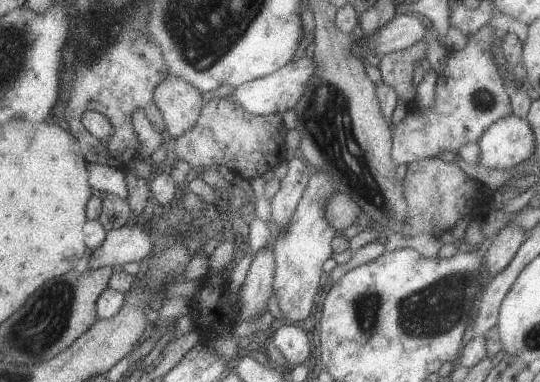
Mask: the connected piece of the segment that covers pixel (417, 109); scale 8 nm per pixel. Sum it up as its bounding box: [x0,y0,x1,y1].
[392,22,512,165]

